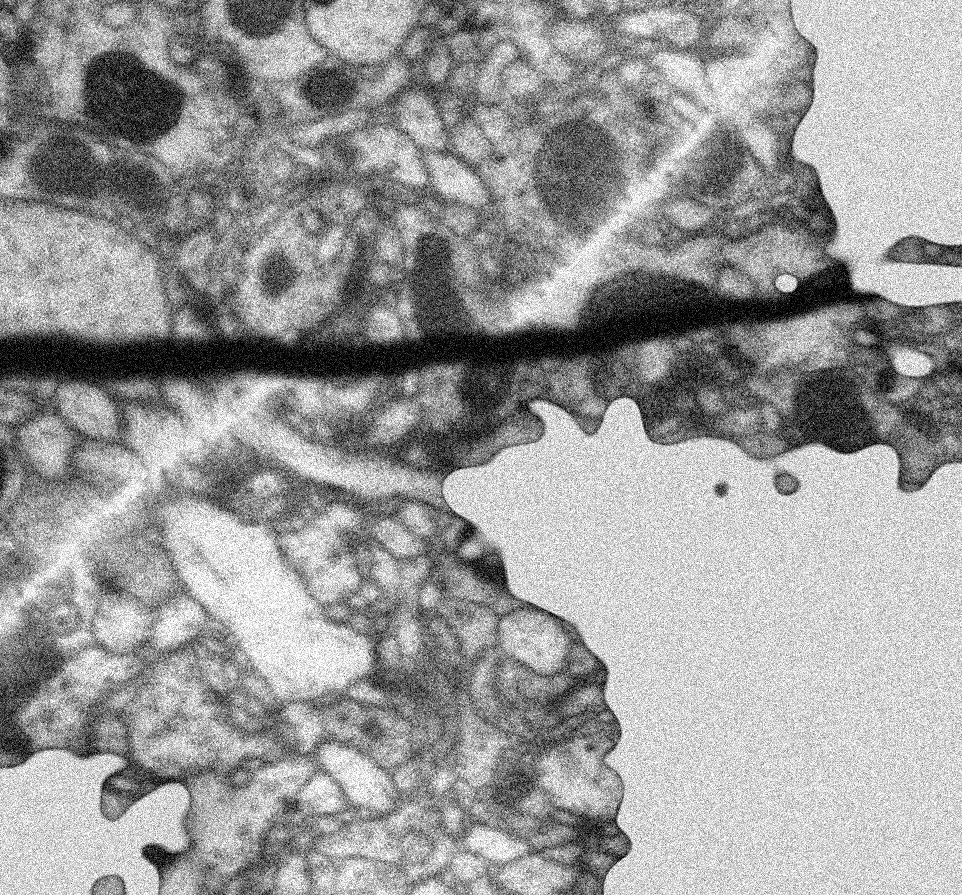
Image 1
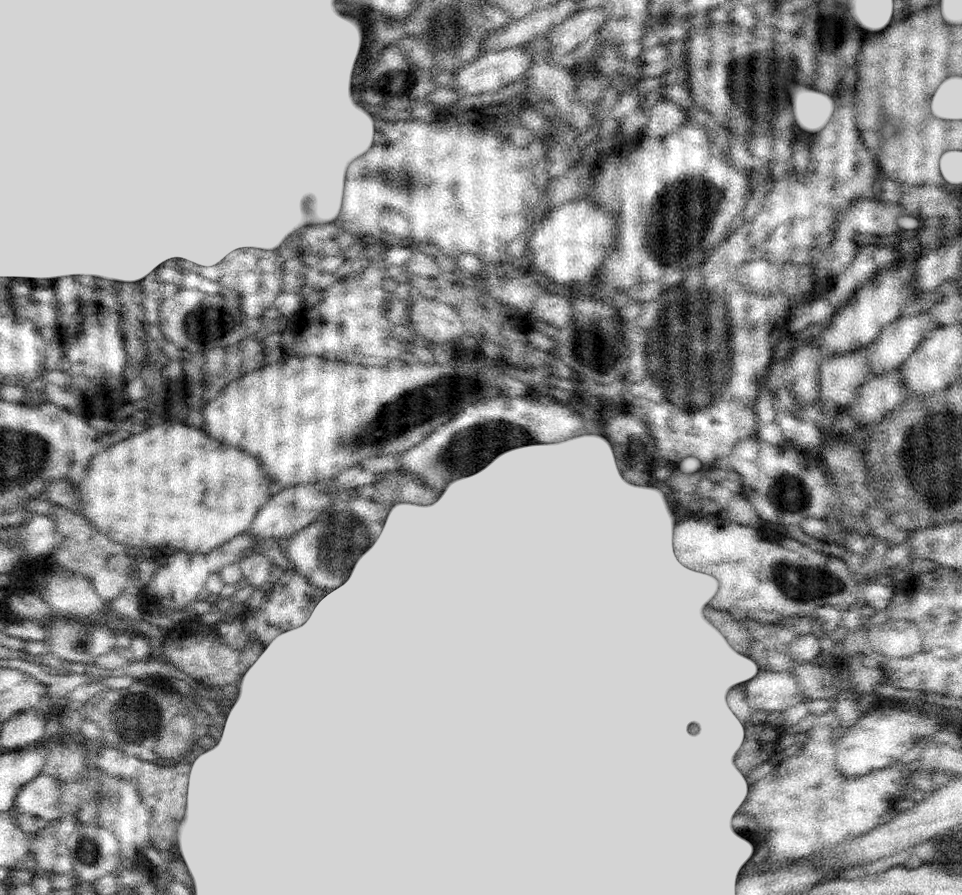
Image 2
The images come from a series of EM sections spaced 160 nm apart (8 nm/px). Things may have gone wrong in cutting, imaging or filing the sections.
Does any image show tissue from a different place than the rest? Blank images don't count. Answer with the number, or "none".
none

